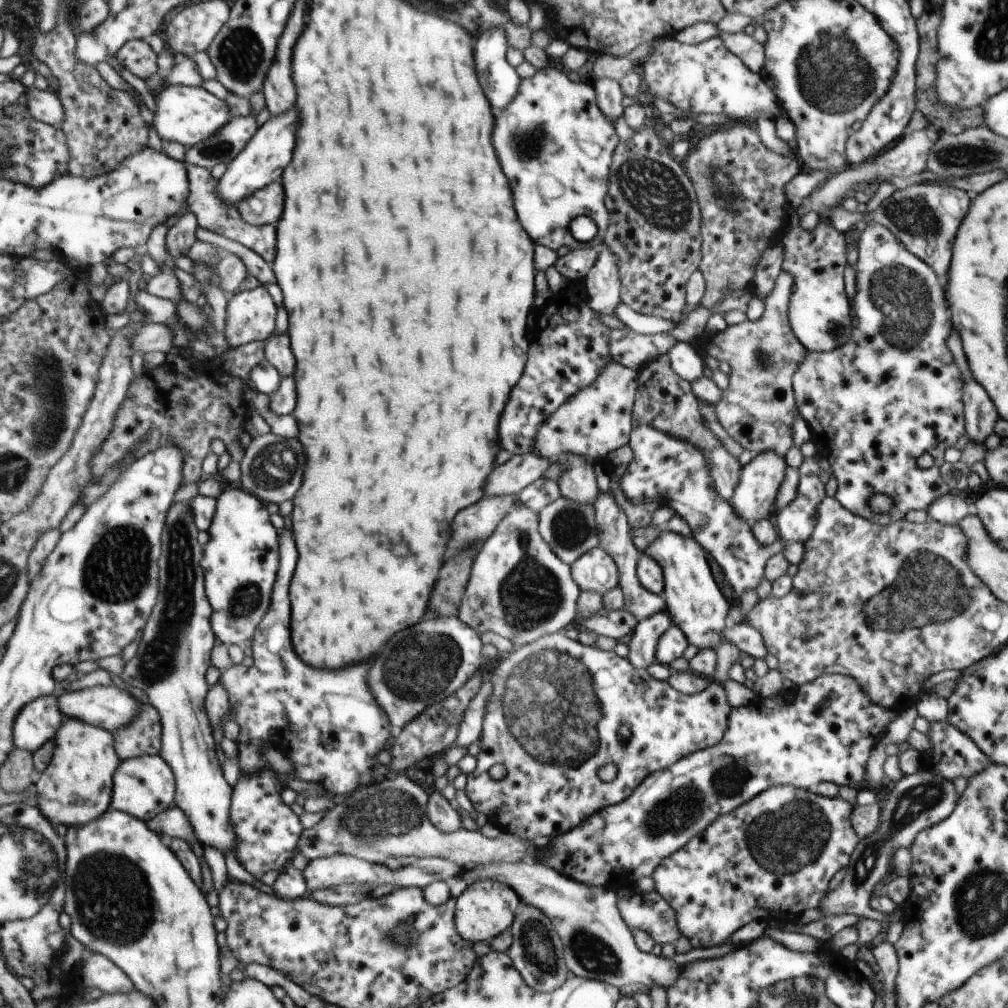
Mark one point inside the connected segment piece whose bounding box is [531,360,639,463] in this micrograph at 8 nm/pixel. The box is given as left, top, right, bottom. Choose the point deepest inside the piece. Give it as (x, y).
(600, 418)

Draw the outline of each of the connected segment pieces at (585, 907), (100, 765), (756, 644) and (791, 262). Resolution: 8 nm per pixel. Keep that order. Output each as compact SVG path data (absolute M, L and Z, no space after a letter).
M522 861L475 865L464 870L459 878L468 885L485 880L507 884L519 892L524 905L533 906L547 914L562 939L566 966L576 977L602 981L618 988L642 984L650 990L656 986L666 989L682 974L682 966L678 966L674 960L642 952L636 946L632 930L618 910L615 890L590 888L545 864Z
M66 717L55 738L58 742L50 768L38 776L38 806L44 816L60 824L89 825L112 808L115 795L115 774L123 762L116 750L115 733Z
M730 623L724 640L732 642L739 652L745 652L753 659L764 659L768 652L762 635L746 623Z
M824 219L819 220L818 226L814 230L808 230L801 226L796 226L788 232L784 238L782 248L784 249L784 260L782 270L789 272L794 277L794 294L790 302L790 321L795 335L799 337L799 342L807 347L808 351L832 352L840 346L844 346L850 340L850 302L846 296L844 284L844 270L846 270L846 246L844 246L844 236L830 222Z

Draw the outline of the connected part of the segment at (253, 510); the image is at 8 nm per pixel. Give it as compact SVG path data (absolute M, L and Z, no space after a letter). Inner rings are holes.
M231 485L218 499L217 514L209 530L211 540L205 546L203 567L207 576L207 593L215 608L213 627L220 642L232 645L250 645L259 631L264 617L271 610L278 572L281 568L281 532L272 524L272 514L267 503L255 493L241 486Z

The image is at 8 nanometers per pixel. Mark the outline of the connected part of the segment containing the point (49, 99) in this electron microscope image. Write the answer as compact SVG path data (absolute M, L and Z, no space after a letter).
M32 87L27 89L27 96L31 116L57 127L64 126L68 114L66 114L66 108L58 92L50 88L45 91Z

